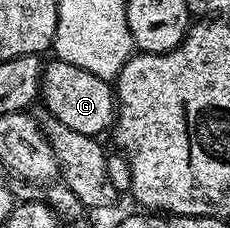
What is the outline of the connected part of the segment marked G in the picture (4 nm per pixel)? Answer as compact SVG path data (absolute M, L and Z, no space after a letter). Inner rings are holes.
M54 58L50 62L42 71L40 96L44 108L62 124L84 135L97 137L102 135L104 130L109 131L117 119L117 99L113 85L107 79L93 76L67 61Z

